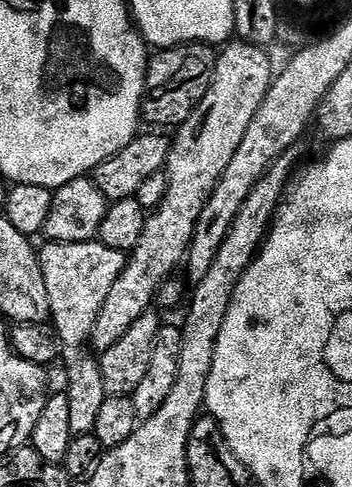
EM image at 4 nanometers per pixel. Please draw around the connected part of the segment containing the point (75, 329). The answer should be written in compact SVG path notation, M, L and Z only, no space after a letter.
M97 240L80 244L47 241L45 245L41 247L38 259L44 272L44 284L48 284L52 329L62 345L61 361L66 361L64 393L68 396L72 432L75 435L92 434L96 416L108 395L99 359L86 358L86 350L90 346L96 316L100 308L104 308L104 300L108 300L108 292L112 292L112 284L116 284L128 258Z

